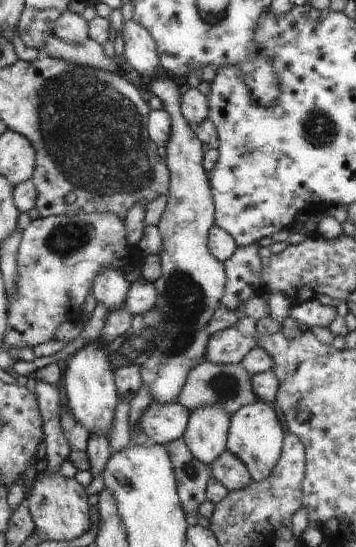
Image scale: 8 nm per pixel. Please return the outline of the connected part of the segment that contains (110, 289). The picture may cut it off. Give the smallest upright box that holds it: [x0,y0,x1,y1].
[93,268,132,314]

